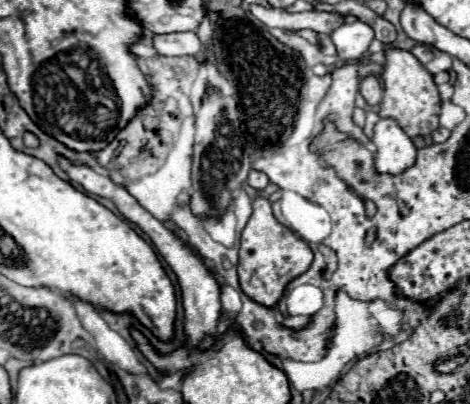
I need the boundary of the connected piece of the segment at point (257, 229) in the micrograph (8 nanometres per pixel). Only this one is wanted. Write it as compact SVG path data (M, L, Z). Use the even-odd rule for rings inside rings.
M256 197L252 205L254 205L252 217L246 223L240 239L240 263L238 263L240 289L252 301L268 309L276 309L280 299L284 297L286 285L312 265L314 253L304 239L300 239L294 231L276 221L268 199Z

